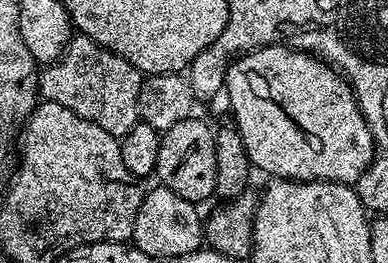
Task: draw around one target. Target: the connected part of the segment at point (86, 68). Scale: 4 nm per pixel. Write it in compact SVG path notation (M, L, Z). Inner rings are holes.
M78 33L56 62L41 68L38 90L45 102L64 105L64 109L72 109L72 113L84 117L84 121L92 121L100 125L100 129L121 137L140 121L138 98L143 80L142 72L124 57Z

